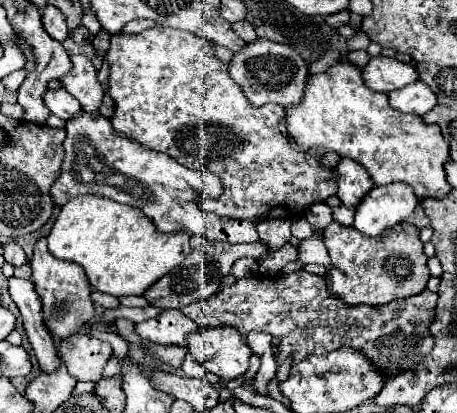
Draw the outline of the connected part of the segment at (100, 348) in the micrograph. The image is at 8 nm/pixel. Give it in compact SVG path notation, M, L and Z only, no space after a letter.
M70 335L58 345L60 359L76 381L100 381L112 347L90 335Z

